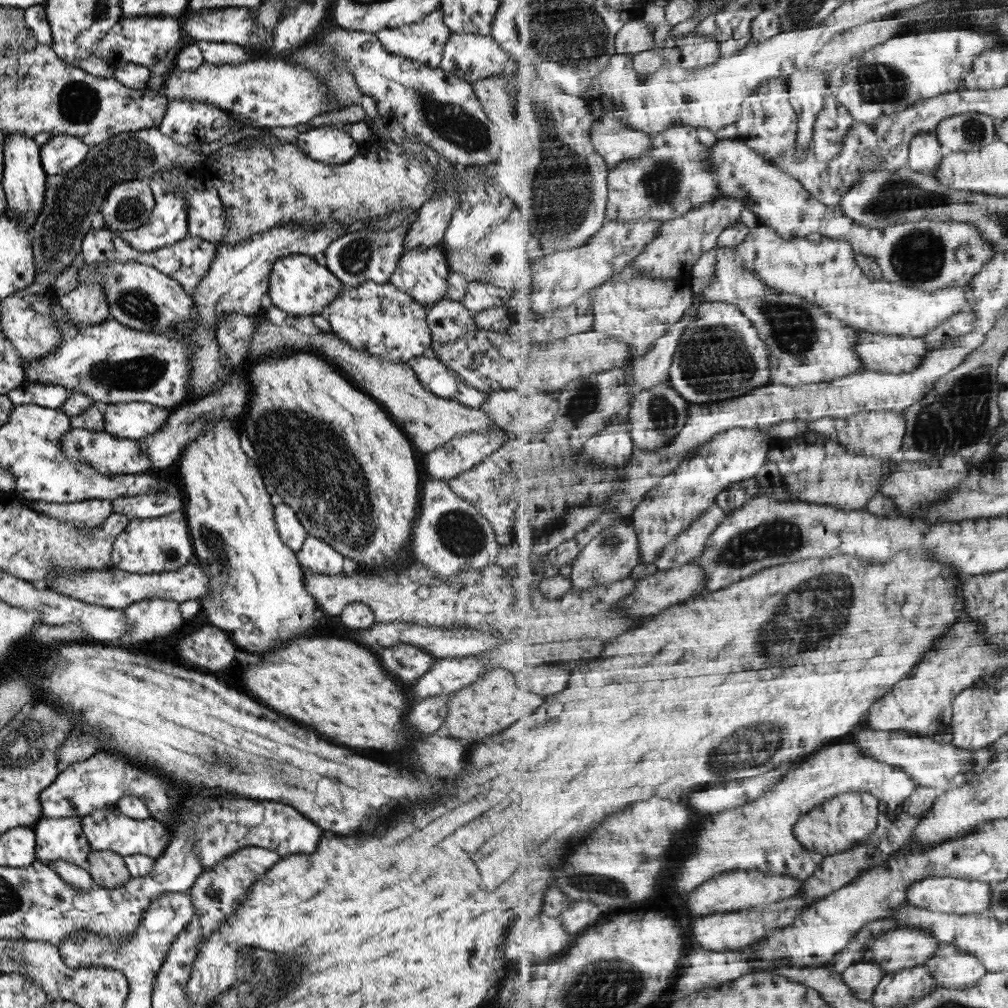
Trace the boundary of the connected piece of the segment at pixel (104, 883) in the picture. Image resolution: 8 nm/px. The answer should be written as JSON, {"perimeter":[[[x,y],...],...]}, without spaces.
{"perimeter":[[[95,850],[87,855],[87,873],[101,888],[117,888],[130,879],[123,858],[110,850]]]}

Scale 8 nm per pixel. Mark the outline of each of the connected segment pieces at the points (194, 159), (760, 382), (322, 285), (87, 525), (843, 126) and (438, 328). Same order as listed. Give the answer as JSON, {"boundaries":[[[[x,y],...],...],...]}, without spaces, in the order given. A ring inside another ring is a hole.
{"boundaries":[[[[151,127],[138,130],[132,133],[121,133],[107,138],[99,144],[88,147],[87,154],[82,165],[77,165],[73,170],[63,174],[47,174],[44,193],[42,196],[42,208],[34,224],[27,231],[28,239],[32,250],[32,261],[35,267],[35,274],[40,272],[60,272],[67,268],[73,257],[80,252],[80,244],[84,234],[90,229],[90,222],[94,214],[99,210],[102,199],[107,190],[112,187],[115,180],[118,182],[128,180],[141,180],[145,176],[151,176],[157,170],[171,168],[174,164],[180,166],[209,166],[216,159],[215,149],[209,148],[199,155],[191,148],[175,144],[168,136],[161,134],[157,129]]],[[[728,302],[703,303],[699,308],[699,318],[687,326],[674,362],[670,370],[670,383],[690,404],[703,404],[728,399],[737,400],[752,393],[753,390],[769,386],[771,381],[771,356],[768,344],[762,340],[757,327],[751,323],[738,306]]],[[[293,253],[274,260],[268,276],[266,293],[276,317],[286,315],[295,318],[322,314],[324,308],[342,288],[342,282],[337,280],[325,265],[315,263],[313,257]]],[[[91,499],[74,503],[50,503],[32,501],[32,509],[61,522],[71,522],[78,528],[90,530],[101,526],[102,522],[112,513],[111,500]]],[[[826,96],[824,109],[820,111],[815,123],[814,151],[821,162],[831,162],[837,158],[844,147],[844,140],[853,127],[854,119],[849,109],[845,108],[836,96]]],[[[442,298],[425,311],[426,324],[431,336],[428,351],[443,343],[453,343],[457,338],[462,339],[477,329],[470,311],[462,305],[461,301]]]]}

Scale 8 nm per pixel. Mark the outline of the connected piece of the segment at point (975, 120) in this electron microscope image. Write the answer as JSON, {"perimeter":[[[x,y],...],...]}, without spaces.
{"perimeter":[[[965,113],[943,120],[935,134],[950,152],[981,150],[997,140],[991,117],[979,113]]]}

